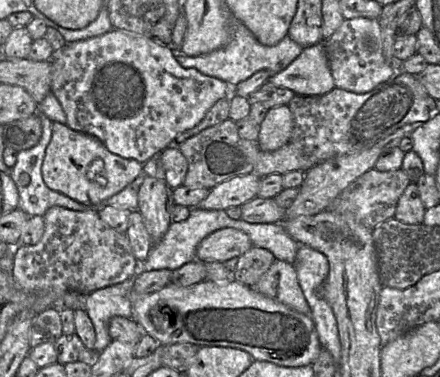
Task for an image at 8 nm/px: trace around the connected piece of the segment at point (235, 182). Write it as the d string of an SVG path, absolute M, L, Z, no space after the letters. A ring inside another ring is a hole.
M249 173L226 180L213 187L197 206L207 210L226 210L242 206L257 197L261 178Z

